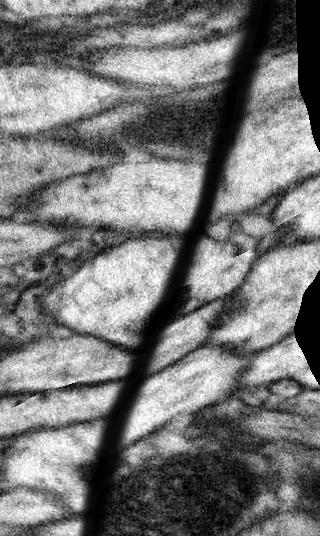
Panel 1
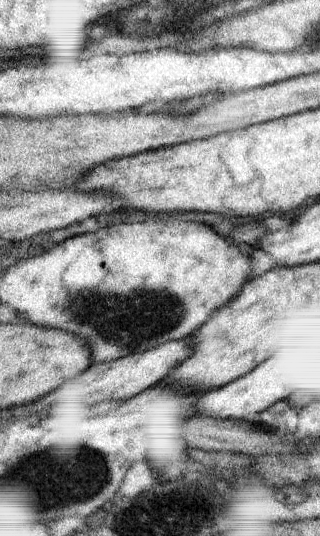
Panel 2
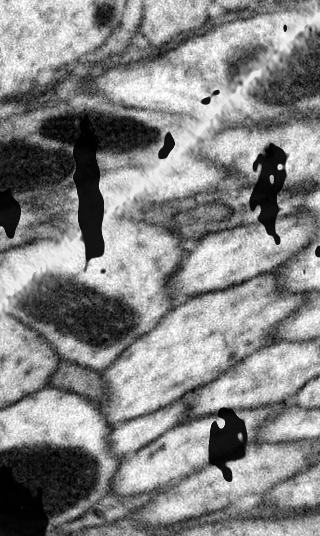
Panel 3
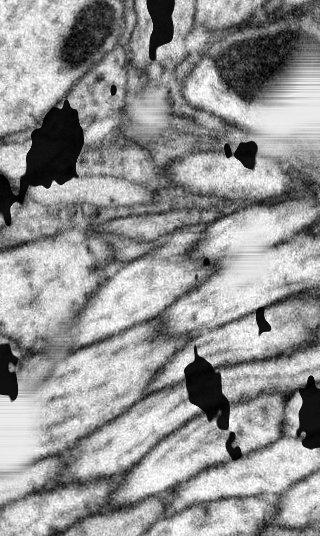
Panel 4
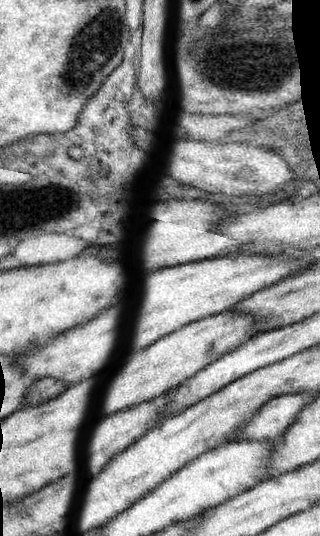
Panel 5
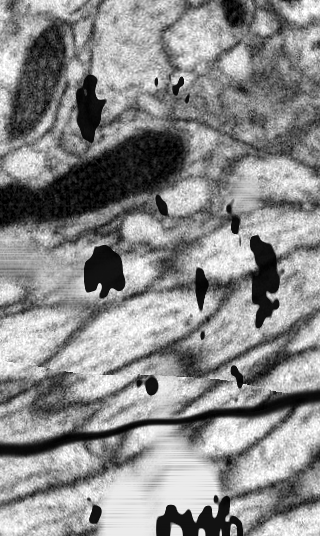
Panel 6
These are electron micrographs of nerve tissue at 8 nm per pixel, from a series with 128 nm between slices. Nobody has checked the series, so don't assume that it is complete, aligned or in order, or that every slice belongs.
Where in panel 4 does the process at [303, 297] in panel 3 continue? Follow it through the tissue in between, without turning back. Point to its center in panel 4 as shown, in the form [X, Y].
[91, 387]

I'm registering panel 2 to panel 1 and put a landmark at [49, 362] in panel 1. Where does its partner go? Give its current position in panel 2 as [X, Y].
[41, 356]

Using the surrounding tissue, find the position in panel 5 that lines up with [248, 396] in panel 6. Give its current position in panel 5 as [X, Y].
[221, 374]

